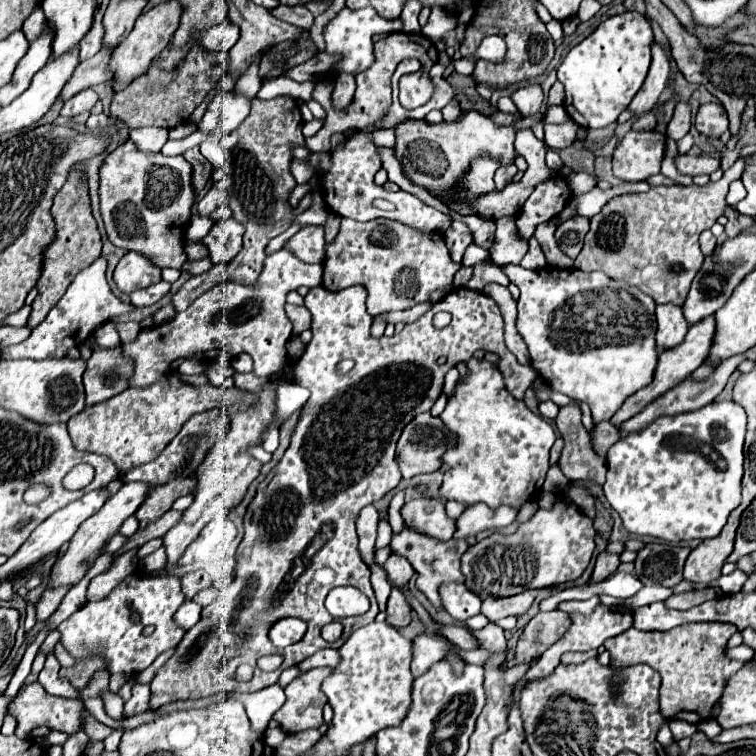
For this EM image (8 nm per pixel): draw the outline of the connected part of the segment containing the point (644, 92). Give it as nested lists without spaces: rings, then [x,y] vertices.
[[[653,41],[649,75],[647,75],[645,83],[641,85],[641,91],[637,91],[637,95],[633,97],[633,101],[629,105],[629,109],[635,111],[635,115],[643,115],[655,107],[663,89],[667,87],[669,71],[671,71],[671,65],[669,65],[669,57],[667,57],[663,45]]]

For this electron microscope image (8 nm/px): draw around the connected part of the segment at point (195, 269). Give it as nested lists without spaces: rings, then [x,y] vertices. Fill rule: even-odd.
[[[206,257],[199,261],[191,262],[189,260],[183,265],[182,270],[189,272],[192,275],[199,275],[204,272],[207,272],[209,269],[213,267],[213,263]]]

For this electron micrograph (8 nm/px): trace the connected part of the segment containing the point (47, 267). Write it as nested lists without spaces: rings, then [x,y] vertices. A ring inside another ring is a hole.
[[[77,163],[77,171],[69,171],[65,185],[55,195],[51,215],[53,215],[55,225],[57,225],[57,241],[45,253],[43,273],[41,273],[39,283],[37,283],[39,295],[33,303],[33,311],[29,317],[29,329],[37,327],[37,323],[41,323],[45,319],[49,309],[53,309],[59,303],[59,299],[65,295],[67,287],[71,285],[73,277],[101,255],[101,235],[97,231],[97,221],[91,215],[87,171],[81,163]],[[73,179],[75,179],[75,187],[73,187]]]

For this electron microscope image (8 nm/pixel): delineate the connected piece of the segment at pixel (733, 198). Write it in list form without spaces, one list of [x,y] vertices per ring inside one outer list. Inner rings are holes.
[[[737,179],[737,181],[733,181],[733,183],[729,185],[729,195],[725,197],[725,201],[727,201],[731,207],[735,207],[743,197],[745,197],[745,187],[743,187],[743,183]]]

